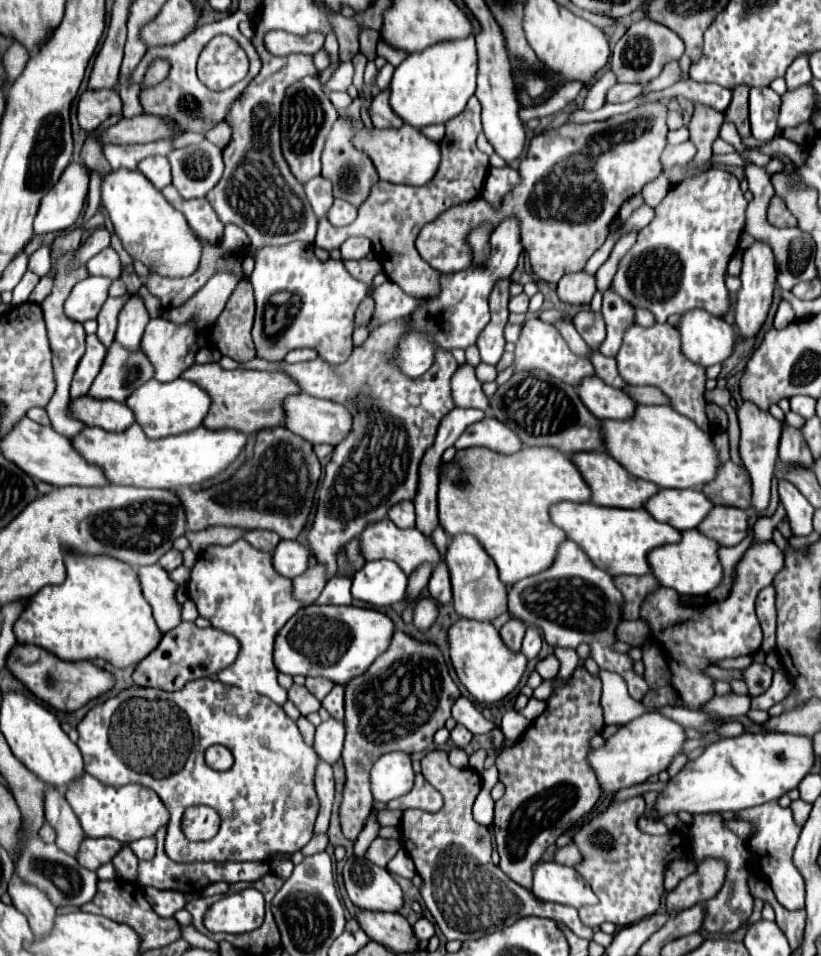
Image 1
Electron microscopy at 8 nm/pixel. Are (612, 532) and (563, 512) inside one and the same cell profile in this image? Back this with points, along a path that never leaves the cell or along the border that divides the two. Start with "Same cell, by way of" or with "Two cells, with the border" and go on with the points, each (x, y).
Same cell, by way of (583, 518)

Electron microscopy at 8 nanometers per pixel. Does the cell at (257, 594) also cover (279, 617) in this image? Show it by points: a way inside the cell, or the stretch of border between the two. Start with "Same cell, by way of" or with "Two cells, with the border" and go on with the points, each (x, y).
Same cell, by way of (264, 604)

